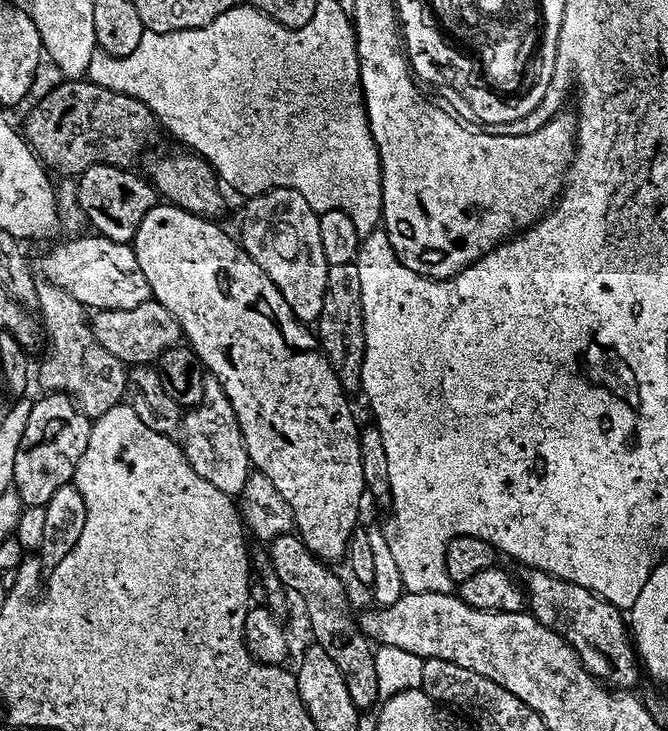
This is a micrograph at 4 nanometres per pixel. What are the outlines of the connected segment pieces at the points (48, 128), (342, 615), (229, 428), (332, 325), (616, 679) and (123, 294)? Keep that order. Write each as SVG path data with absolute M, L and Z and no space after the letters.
M64 78L57 88L52 88L32 109L24 120L22 135L34 155L40 159L45 169L64 176L78 178L90 166L95 164L113 164L119 168L131 169L132 163L140 156L143 148L148 148L159 136L162 136L160 121L156 115L138 98L130 98L121 92L112 92L108 88L99 88L87 78Z
M287 532L282 536L276 536L267 545L270 556L270 562L274 568L278 578L284 583L284 587L289 593L298 595L304 599L304 604L308 607L308 624L312 627L312 636L315 647L326 650L326 654L330 654L330 659L334 661L334 666L338 666L338 670L342 670L342 682L346 682L346 691L350 693L350 702L354 702L357 710L368 710L372 703L375 705L381 699L378 692L377 673L374 671L374 644L360 630L357 617L352 616L352 612L348 609L348 592L344 589L344 584L331 572L329 565L320 561L312 551L301 542L299 536L292 532Z
M209 387L206 402L201 402L196 407L189 407L183 413L183 436L184 456L190 462L190 466L198 474L202 474L206 482L218 486L218 490L222 490L230 497L239 497L242 486L246 486L250 475L250 461L236 421L234 406L230 406L226 394L220 387Z
M355 263L329 264L326 278L324 309L314 325L320 351L330 362L345 393L359 393L360 371L364 361L364 315L362 314L362 282L358 282Z
M528 570L523 573L522 584L526 589L526 604L532 616L542 626L554 630L578 654L582 666L591 676L601 682L607 682L613 689L628 690L636 680L636 668L638 669L638 657L635 647L630 643L630 628L622 617L621 609L616 608L610 602L606 602L601 596L594 595L590 590L578 586L574 582L566 582L562 578L552 576L548 572Z
M99 234L87 235L80 236L77 240L68 240L65 244L58 245L53 252L46 253L40 260L40 268L38 264L39 275L47 283L70 294L88 310L134 310L134 306L142 306L142 302L151 300L150 284L146 282L146 274L142 274L142 266L138 266L132 245L114 242Z

